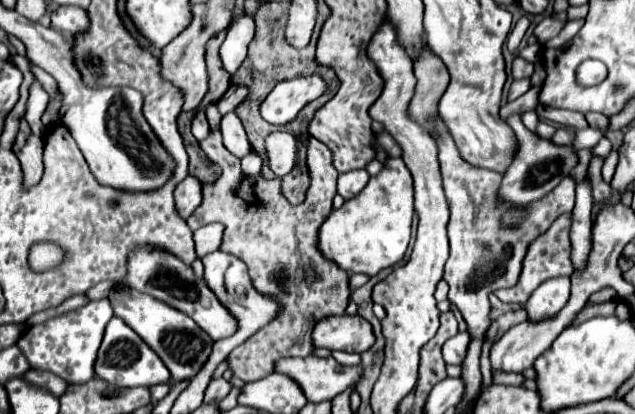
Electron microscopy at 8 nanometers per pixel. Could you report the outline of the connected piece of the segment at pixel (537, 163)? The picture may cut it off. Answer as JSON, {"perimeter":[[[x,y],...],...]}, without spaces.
{"perimeter":[[[510,114],[506,122],[514,130],[520,150],[518,150],[516,158],[512,160],[512,164],[508,166],[506,174],[502,174],[502,182],[498,188],[498,202],[508,204],[508,206],[532,204],[532,202],[544,198],[552,188],[556,188],[560,184],[560,180],[566,178],[570,174],[570,170],[576,166],[578,158],[570,146],[556,146],[550,140],[544,140],[544,138],[528,132],[520,120],[520,114]]]}

